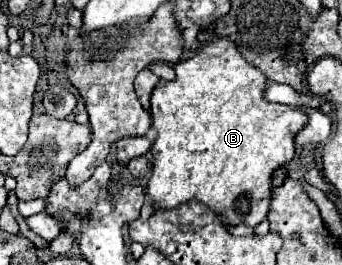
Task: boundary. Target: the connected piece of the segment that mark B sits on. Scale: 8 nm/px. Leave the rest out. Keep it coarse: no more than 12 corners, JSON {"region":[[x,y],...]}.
{"region":[[227,38],[151,96],[155,208],[257,226],[299,108]]}

